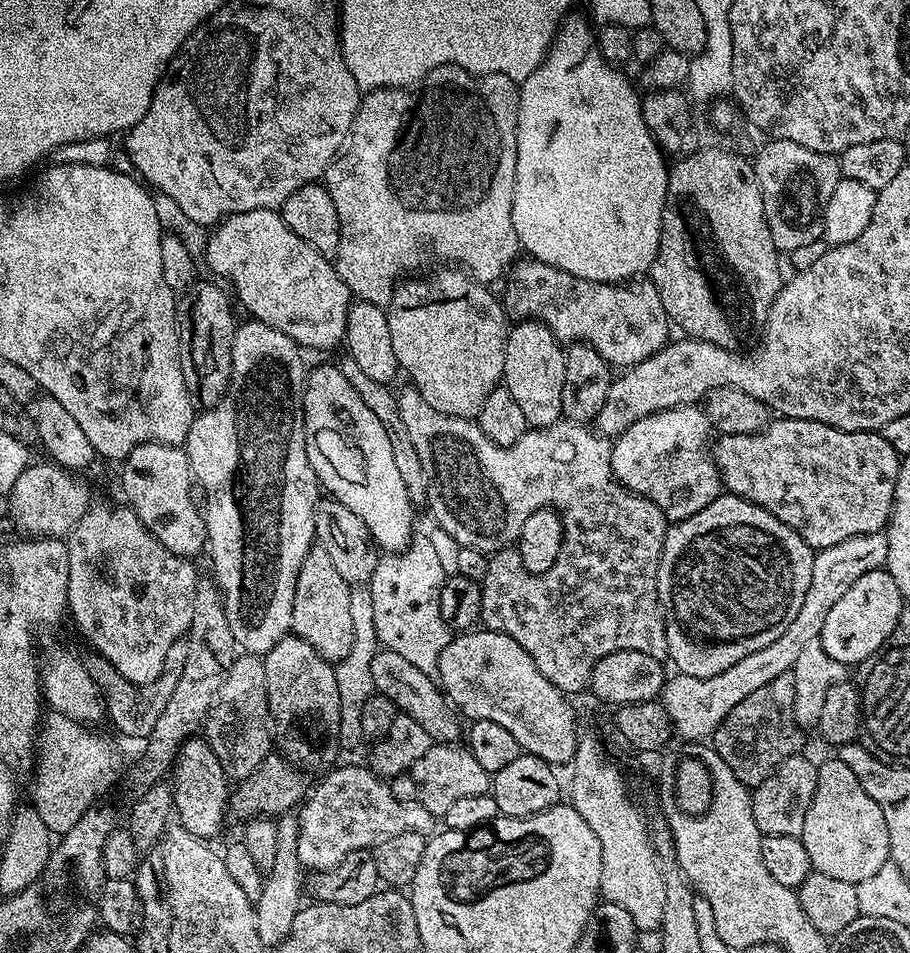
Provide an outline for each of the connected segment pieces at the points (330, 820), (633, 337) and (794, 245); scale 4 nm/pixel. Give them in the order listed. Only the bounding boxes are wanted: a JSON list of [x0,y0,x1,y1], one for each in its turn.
[[296,764,434,872],[502,258,670,370],[754,139,840,254]]

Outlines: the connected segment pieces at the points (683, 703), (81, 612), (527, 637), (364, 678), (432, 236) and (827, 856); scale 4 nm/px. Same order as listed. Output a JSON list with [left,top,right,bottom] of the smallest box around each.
[[662,531,888,742],[66,506,198,684],[396,386,670,694],[335,586,378,749],[322,64,520,306],[799,758,890,884]]

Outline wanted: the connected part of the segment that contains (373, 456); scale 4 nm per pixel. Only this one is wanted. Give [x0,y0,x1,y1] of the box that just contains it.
[304,363,414,553]

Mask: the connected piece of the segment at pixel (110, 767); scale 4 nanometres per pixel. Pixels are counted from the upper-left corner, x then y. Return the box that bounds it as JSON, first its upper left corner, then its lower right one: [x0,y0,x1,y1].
[30,711,116,836]

